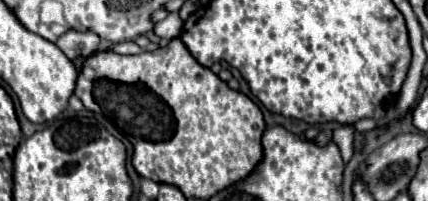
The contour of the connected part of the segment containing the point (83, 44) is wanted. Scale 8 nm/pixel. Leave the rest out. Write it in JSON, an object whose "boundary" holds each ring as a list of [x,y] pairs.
{"boundary":[[[69,29],[65,35],[57,39],[57,47],[69,57],[69,59],[79,59],[87,57],[89,53],[99,49],[99,37],[91,31],[75,31]]]}

